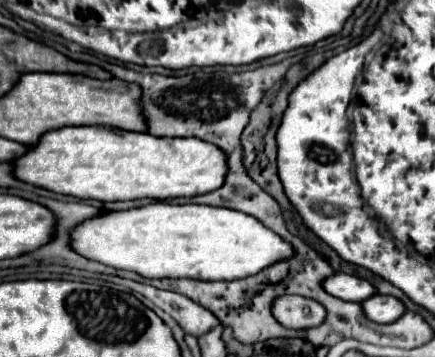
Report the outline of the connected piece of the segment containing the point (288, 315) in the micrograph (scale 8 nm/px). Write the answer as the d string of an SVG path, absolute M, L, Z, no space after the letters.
M280 295L272 303L272 315L280 325L312 323L312 327L318 327L324 321L326 311L314 299L300 297L300 295Z

